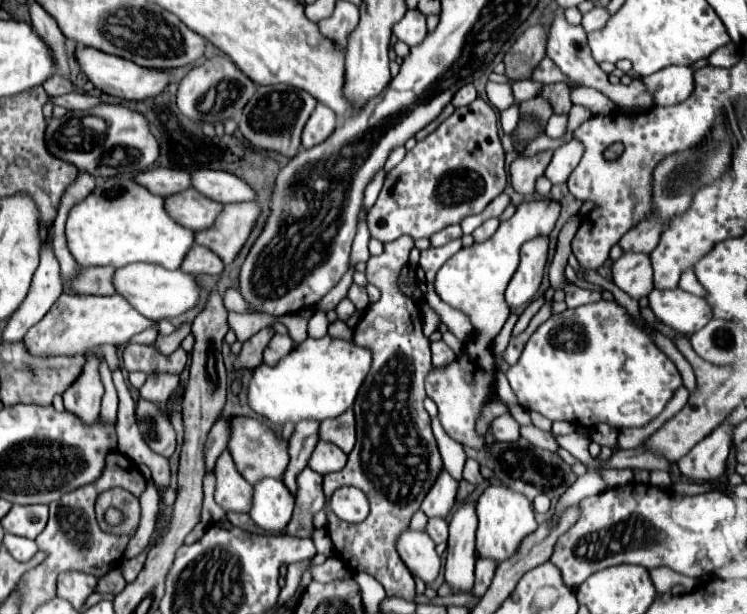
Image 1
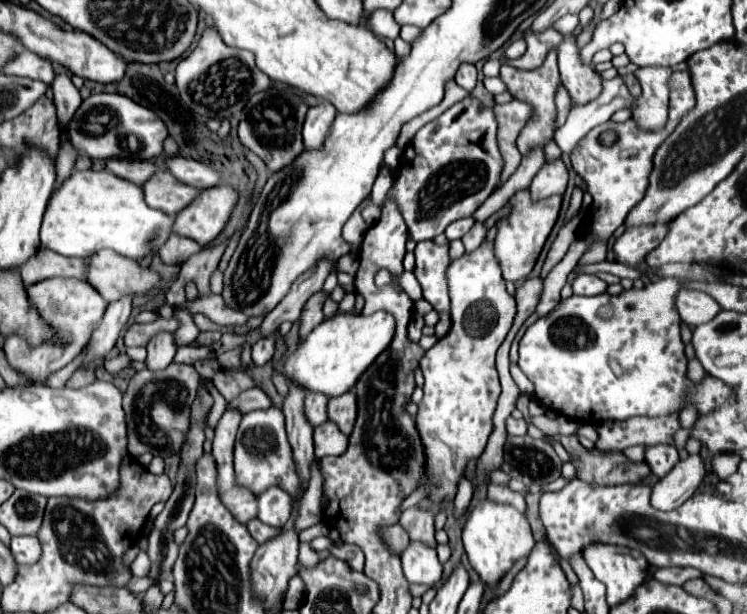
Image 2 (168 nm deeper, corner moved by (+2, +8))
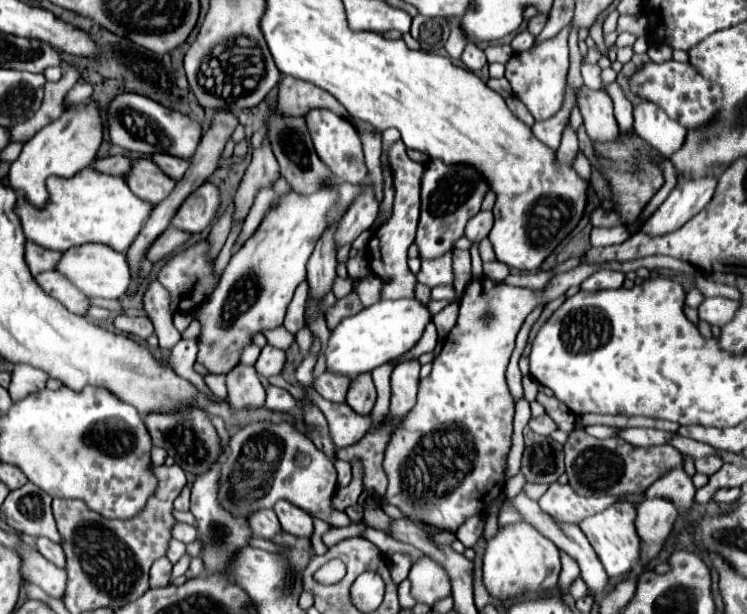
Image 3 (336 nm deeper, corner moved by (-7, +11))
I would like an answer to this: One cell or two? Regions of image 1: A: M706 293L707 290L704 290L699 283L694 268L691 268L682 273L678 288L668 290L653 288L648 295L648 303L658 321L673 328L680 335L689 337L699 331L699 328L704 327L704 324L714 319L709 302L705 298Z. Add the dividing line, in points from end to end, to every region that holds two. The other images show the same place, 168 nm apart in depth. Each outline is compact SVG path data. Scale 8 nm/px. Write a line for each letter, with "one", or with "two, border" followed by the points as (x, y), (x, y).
A: two, border (678, 288), (691, 292), (704, 297)

